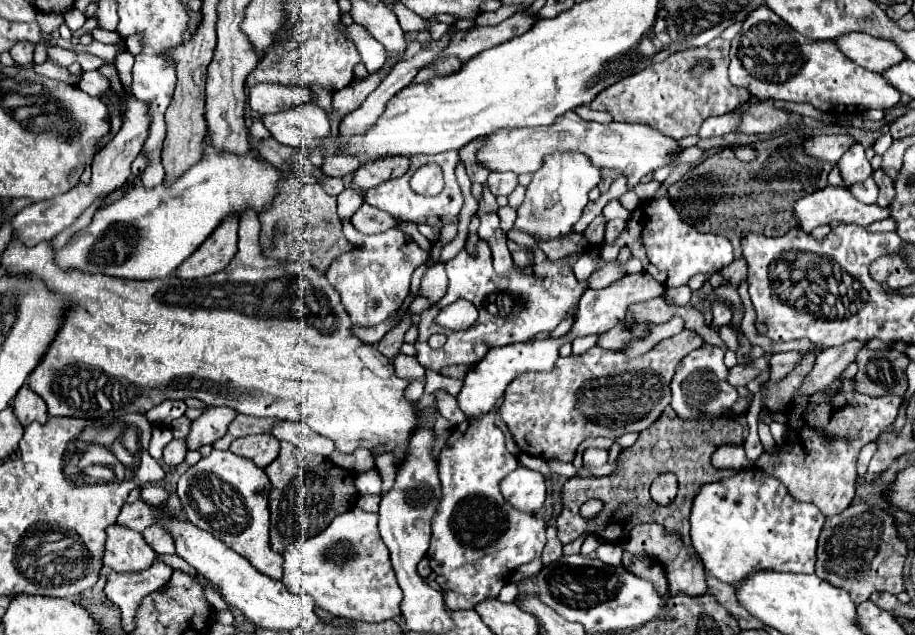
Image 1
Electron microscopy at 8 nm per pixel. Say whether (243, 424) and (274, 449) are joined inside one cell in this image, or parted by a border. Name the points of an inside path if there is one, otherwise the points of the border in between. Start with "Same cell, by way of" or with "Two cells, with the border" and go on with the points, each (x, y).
Two cells, with the border (229, 450), (232, 441), (235, 441), (240, 437), (247, 437), (248, 435), (264, 433), (271, 434)

